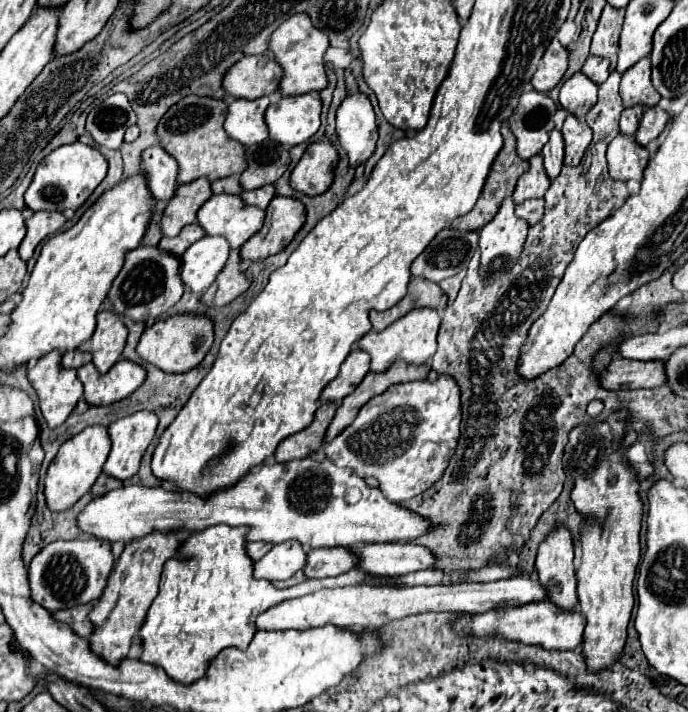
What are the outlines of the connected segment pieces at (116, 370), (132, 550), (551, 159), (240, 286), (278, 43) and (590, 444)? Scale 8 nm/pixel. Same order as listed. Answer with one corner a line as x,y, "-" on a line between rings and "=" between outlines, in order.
119,360
107,374
97,374
93,364
89,364
77,370
77,378
85,386
83,400
89,406
107,406
135,392
145,382
145,368
129,360
=
149,534
149,538
141,538
137,542
129,542
119,556
117,566
113,568
107,588
95,610
91,612
91,620
95,622
95,632
89,640
95,654
101,654
107,662
117,664
119,658
127,656
131,638
143,626
145,614
157,596
159,576
163,570
165,560
177,556
179,538
175,534
=
557,128
549,132
549,142
543,146
543,158
545,158
545,172
553,180
557,178
561,166
563,166
563,136
=
231,250
231,256
225,264
225,268
219,272
215,282
203,292
201,304
207,308
213,308
217,302
217,308
229,304
239,294
243,294
249,288
249,280
239,270
239,250
=
299,12
287,18
269,38
269,50
273,52
275,62
283,68
283,78
279,82
281,96
295,96
307,92
321,92
327,86
323,54
329,48
329,38
311,24
309,14
=
617,412
603,422
583,422
569,434
563,454
563,468
575,478
571,500
587,518
581,528
583,556
577,570
579,608
585,616
583,658
587,670
599,672
621,660
627,642
627,624
633,612
633,580
641,558
639,530
643,504
639,500
633,470
617,454
625,430
625,412

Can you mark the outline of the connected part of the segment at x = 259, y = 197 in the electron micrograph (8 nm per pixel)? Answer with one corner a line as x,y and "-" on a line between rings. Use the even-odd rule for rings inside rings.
269,184
269,186
261,186
261,188
257,188
257,190
241,192
239,196
241,196
241,200
243,200
245,204
249,204
249,206
257,206
257,208
265,210
267,204
271,202
271,198
275,196
275,188

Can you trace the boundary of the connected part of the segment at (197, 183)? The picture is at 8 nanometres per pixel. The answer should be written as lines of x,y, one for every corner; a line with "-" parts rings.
197,178
189,184
181,184
175,190
175,196
167,202
161,218
163,236
177,236
179,230
197,220
197,210
205,200
211,198
209,180

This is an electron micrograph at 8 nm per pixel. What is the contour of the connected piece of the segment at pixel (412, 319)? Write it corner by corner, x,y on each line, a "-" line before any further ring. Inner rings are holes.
415,310
409,316
393,322
393,326
389,326
385,332
371,330
357,342
357,348
371,356
371,364
369,364
371,372
385,372
395,362
401,362
401,360
405,364
415,364
415,366
429,364
429,360
437,350
435,338
437,338
439,324
441,324
441,316
435,310

